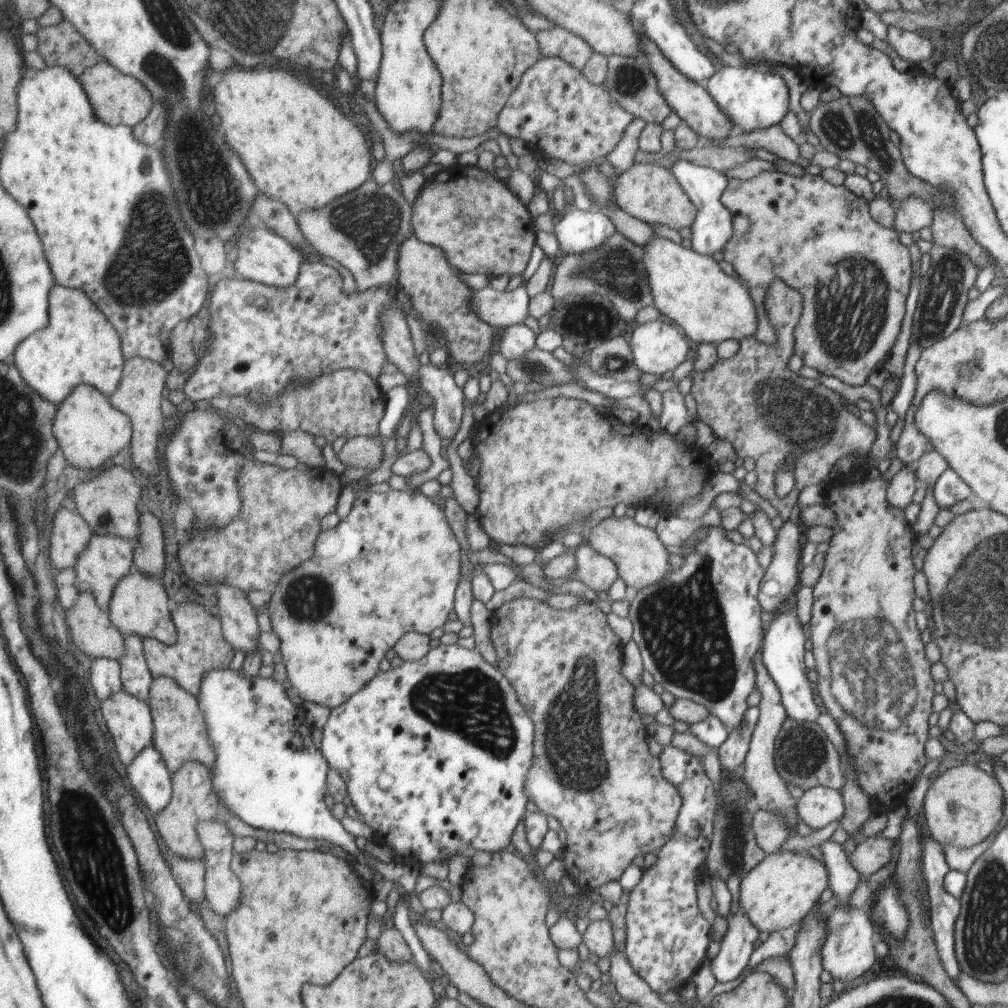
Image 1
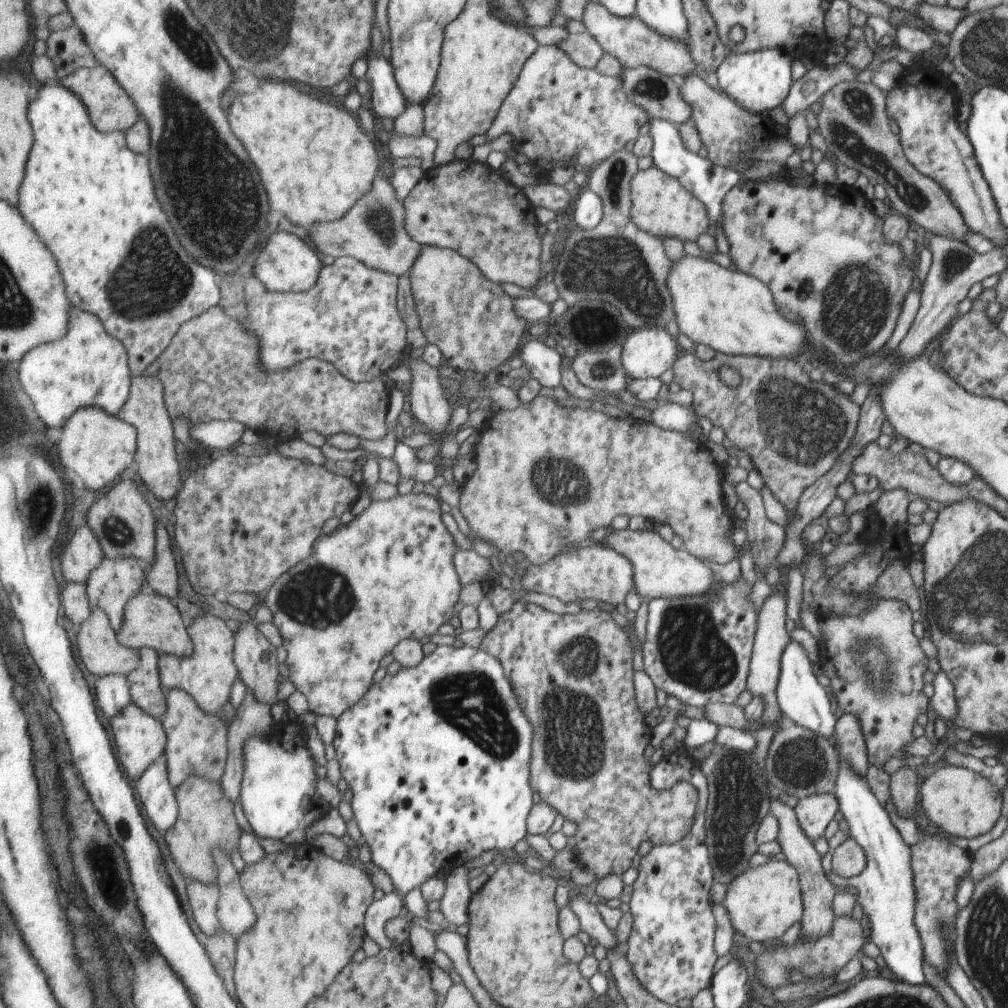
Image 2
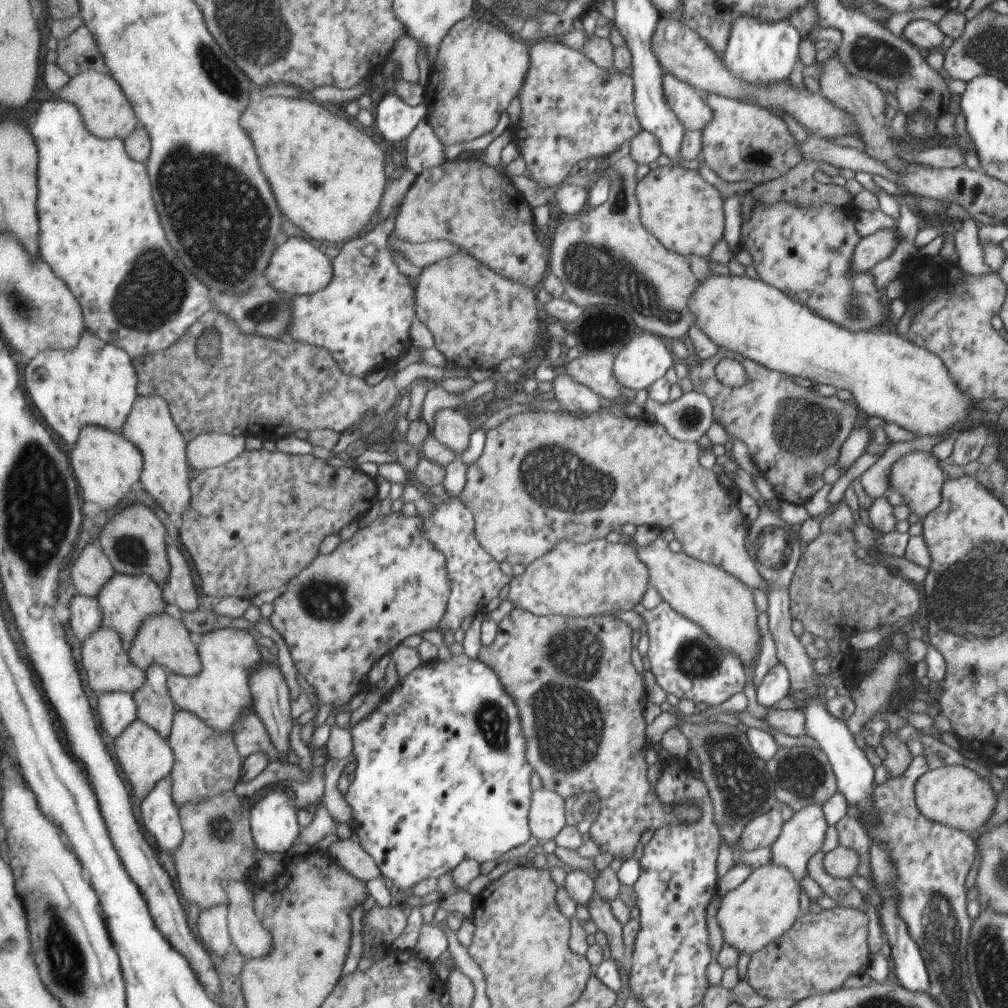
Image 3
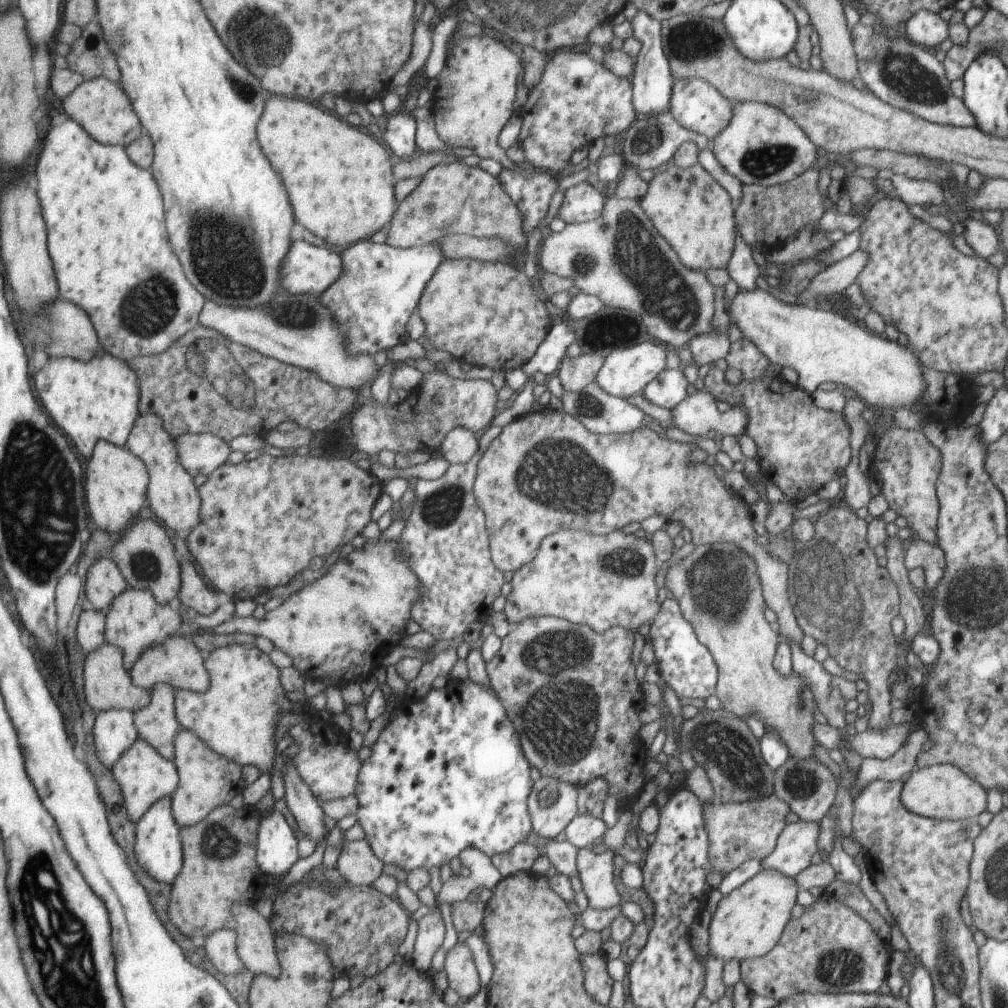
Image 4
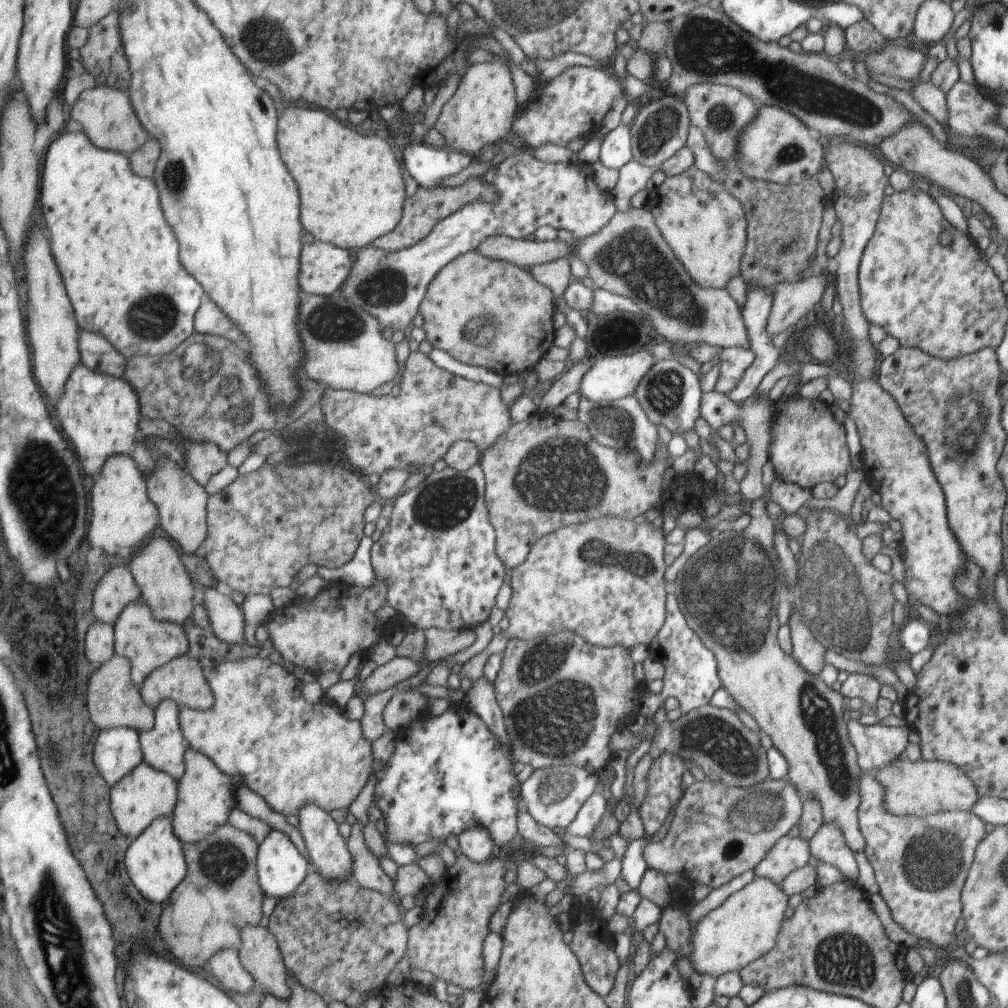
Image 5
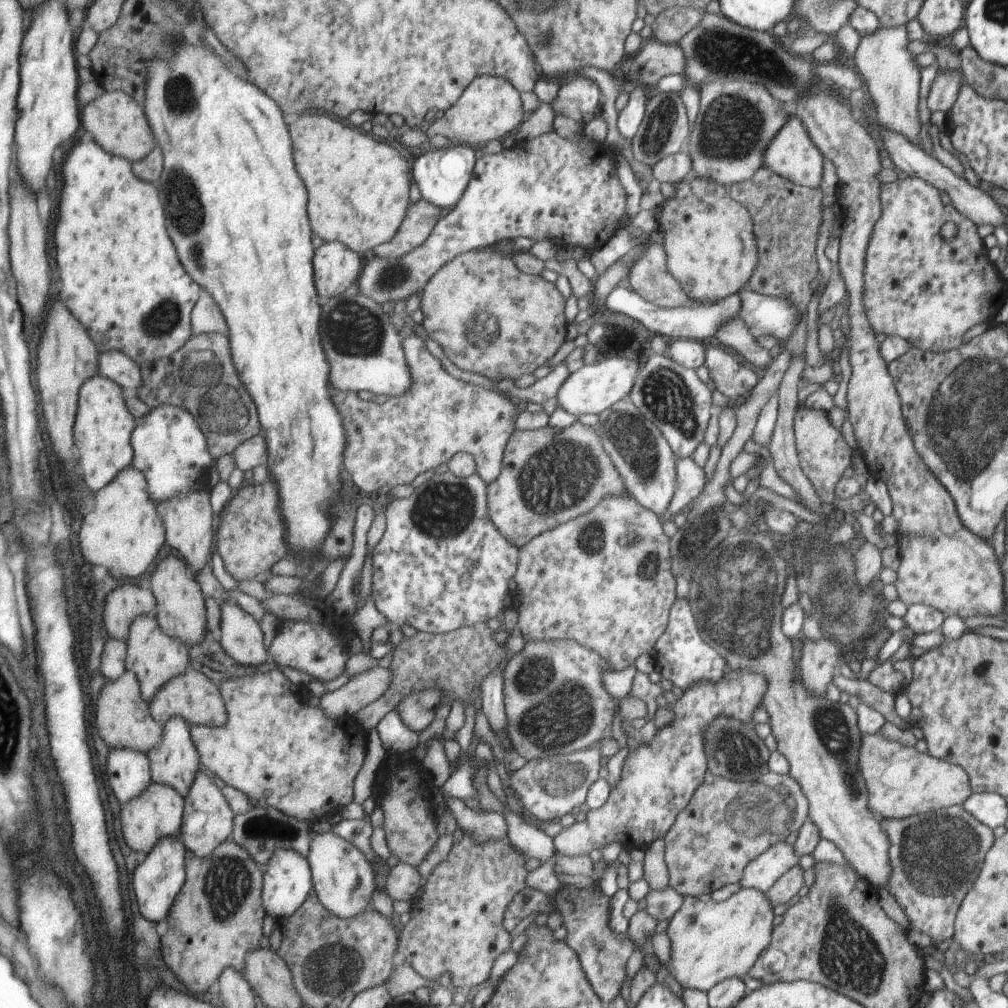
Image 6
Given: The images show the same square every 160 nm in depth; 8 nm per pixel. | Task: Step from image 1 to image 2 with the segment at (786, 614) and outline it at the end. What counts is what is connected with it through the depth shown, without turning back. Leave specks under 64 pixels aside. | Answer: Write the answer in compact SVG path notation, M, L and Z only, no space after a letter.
M791 639L783 647L779 657L779 672L776 682L776 703L784 718L792 723L806 728L818 735L827 737L834 748L832 732L835 724L835 716L831 714L829 695L816 679L811 670L812 663L809 662L803 648L795 640Z

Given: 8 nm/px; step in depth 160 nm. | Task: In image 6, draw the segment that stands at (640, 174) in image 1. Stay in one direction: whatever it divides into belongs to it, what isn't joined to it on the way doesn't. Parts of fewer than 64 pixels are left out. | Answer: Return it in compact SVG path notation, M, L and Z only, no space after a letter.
M692 177L674 183L675 195L665 199L660 207L657 219L658 230L663 232L663 248L666 254L666 268L681 285L686 295L699 303L721 301L735 294L747 284L757 262L757 250L751 234L751 218L739 202L733 202L727 188L711 179Z

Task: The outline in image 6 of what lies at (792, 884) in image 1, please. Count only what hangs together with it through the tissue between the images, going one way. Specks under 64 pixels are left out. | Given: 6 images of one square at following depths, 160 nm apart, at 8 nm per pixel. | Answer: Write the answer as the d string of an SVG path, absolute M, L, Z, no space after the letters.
M741 888L724 901L703 902L682 895L679 910L668 920L670 961L665 966L681 987L707 992L722 980L743 978L770 943L773 906L764 892Z

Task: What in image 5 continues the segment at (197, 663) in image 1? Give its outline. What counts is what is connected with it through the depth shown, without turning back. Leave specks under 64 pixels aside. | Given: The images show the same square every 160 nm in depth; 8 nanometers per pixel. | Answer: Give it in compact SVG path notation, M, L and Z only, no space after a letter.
M264 653L258 656L249 656L240 658L239 660L222 661L207 675L209 684L212 685L214 695L216 696L214 707L207 710L194 709L191 707L183 707L180 709L180 723L182 731L189 740L194 749L205 753L215 764L221 767L223 772L231 776L243 776L243 782L251 790L258 792L277 812L289 816L294 814L298 816L301 807L307 803L320 804L324 809L332 812L337 809L349 809L356 802L361 791L368 786L370 776L374 770L373 752L371 752L371 741L365 738L362 722L349 720L345 718L342 708L333 704L311 703L303 698L301 690L299 690L300 681L295 678L293 673L283 670L281 665L271 662Z

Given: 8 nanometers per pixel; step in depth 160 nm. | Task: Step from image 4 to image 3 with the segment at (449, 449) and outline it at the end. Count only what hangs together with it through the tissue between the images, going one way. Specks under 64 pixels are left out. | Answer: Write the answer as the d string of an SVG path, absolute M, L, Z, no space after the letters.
M458 408L439 409L430 422L430 431L434 437L458 454L467 450L473 428L467 415L459 412Z

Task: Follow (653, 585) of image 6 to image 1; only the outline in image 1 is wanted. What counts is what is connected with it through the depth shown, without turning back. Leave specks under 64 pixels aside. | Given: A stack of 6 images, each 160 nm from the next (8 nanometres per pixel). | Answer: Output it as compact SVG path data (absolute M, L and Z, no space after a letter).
M584 542L574 553L575 572L566 580L577 580L595 592L605 592L615 582L617 568L608 557L597 554Z

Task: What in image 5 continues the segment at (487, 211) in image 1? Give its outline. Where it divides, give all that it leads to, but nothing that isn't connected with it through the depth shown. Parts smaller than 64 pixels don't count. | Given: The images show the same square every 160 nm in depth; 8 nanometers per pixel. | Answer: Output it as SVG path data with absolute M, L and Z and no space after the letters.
M481 176L471 177L458 187L433 187L432 189L418 187L412 196L406 198L405 212L400 223L390 233L373 242L373 245L382 248L385 252L412 247L423 239L427 239L437 224L461 210L468 203L475 201L495 203L499 198L500 194L496 186L482 179Z

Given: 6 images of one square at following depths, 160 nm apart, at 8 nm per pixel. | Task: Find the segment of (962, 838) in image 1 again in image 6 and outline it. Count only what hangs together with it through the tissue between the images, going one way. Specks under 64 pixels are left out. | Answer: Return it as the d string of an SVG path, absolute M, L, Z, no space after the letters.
M880 732L861 737L857 758L868 791L868 808L879 819L907 819L913 815L933 814L963 804L972 793L971 784L960 766L888 741Z

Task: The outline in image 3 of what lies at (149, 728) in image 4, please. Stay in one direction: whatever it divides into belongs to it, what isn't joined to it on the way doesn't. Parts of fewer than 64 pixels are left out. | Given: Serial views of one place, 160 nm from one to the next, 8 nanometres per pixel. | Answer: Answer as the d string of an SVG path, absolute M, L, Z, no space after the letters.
M152 664L146 670L146 679L134 692L138 718L156 728L161 736L169 738L177 712L176 701L169 692L169 670L160 664Z

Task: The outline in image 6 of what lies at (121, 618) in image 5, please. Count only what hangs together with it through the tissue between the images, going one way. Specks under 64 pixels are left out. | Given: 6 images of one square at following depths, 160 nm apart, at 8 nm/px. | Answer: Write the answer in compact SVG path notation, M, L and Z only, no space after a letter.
M155 614L138 616L133 621L126 643L128 644L126 668L138 676L142 695L149 704L161 687L190 668L189 646L181 639L169 636L160 627Z

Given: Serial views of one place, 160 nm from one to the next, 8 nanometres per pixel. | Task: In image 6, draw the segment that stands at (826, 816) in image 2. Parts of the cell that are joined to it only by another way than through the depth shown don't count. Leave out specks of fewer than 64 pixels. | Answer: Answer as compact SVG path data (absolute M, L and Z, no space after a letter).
M785 841L772 844L772 847L767 847L744 868L739 880L740 886L765 893L781 875L797 866L798 860L797 852Z

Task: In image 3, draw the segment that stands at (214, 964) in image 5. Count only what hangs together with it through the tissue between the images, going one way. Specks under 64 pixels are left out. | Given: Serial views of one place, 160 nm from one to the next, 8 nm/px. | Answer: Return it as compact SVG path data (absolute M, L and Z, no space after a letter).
M215 905L200 911L197 927L202 942L209 950L219 956L231 952L234 942L228 927L227 905Z

